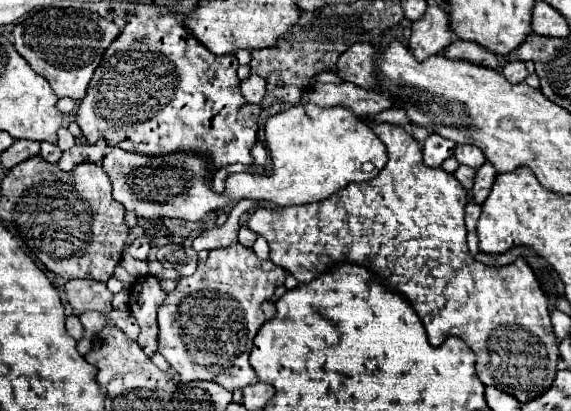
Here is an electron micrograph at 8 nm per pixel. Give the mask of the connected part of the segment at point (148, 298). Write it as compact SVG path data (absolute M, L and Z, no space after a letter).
M144 276L138 278L138 282L130 288L130 312L140 324L140 336L138 344L146 352L146 356L152 356L158 350L158 324L156 324L156 310L164 302L166 294L162 292L158 278Z

